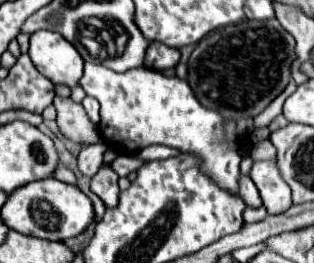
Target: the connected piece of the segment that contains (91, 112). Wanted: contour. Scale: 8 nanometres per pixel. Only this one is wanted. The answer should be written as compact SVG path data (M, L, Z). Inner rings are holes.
M85 96L83 98L83 108L85 108L85 112L87 112L91 122L99 122L99 102L95 98Z

